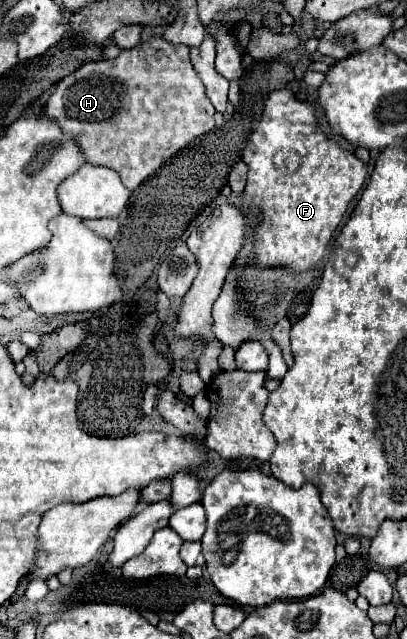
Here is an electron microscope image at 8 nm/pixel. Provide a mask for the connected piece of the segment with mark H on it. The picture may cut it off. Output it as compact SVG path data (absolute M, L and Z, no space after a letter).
M162 37L140 43L138 47L120 53L116 59L86 63L64 77L50 95L44 117L56 121L66 135L76 139L88 163L114 169L124 187L130 191L134 191L148 177L148 173L154 173L158 167L162 167L178 149L214 127L214 107L208 101L204 85L190 63L188 47L166 43Z

